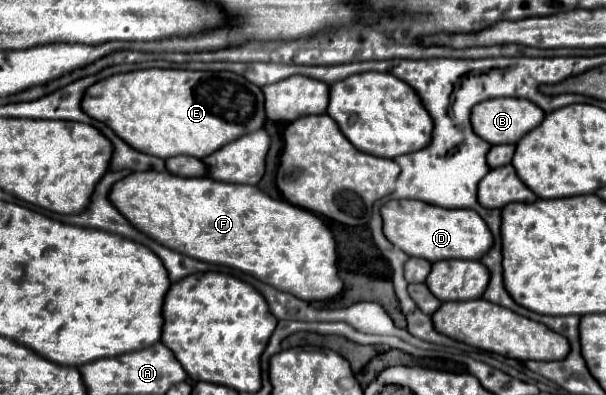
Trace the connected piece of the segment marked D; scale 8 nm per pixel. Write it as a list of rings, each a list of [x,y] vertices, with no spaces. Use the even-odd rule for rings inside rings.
[[[388,200],[382,206],[382,218],[384,218],[384,234],[388,236],[388,240],[394,246],[404,250],[410,257],[426,258],[430,262],[456,258],[480,260],[494,244],[488,224],[474,210],[448,210],[448,208],[432,206],[432,204],[420,202],[420,200]]]

